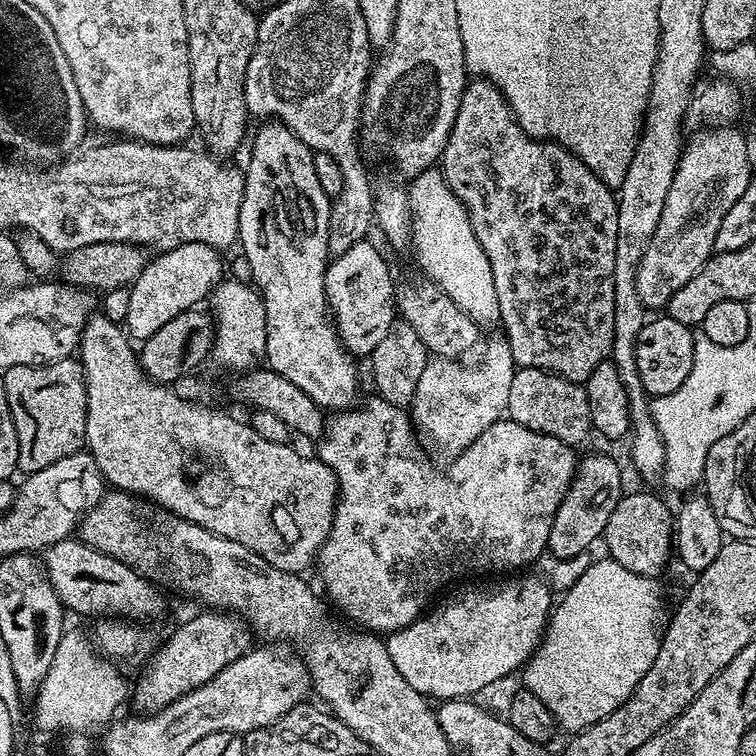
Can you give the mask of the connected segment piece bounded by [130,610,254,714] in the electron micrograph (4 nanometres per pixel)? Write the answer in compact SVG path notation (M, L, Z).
M200 610L193 620L180 624L164 640L164 645L153 654L144 668L144 673L136 680L136 693L131 693L130 700L137 704L141 713L157 712L165 708L172 700L182 698L187 692L194 691L198 686L210 682L214 674L218 674L230 662L234 662L242 654L253 647L254 636L243 619L219 610Z

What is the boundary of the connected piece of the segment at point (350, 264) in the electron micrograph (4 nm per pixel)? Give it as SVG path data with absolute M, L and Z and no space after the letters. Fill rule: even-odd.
M368 243L354 244L342 254L331 257L324 272L324 294L328 299L330 319L336 325L340 341L356 358L371 357L398 316L392 272L383 254Z

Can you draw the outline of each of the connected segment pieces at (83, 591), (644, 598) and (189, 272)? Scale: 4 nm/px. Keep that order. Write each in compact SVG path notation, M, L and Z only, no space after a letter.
M69 538L43 549L42 563L48 581L69 613L81 612L95 618L111 614L132 622L145 622L154 619L164 608L164 600L156 593L158 588L153 581L135 572L129 564L94 550L79 538Z
M611 558L603 559L593 559L589 569L574 582L572 588L559 597L558 603L551 613L548 627L544 629L544 639L541 640L539 648L522 672L522 677L524 676L525 682L528 683L525 684L527 691L533 692L548 707L550 714L556 719L556 723L561 729L569 728L569 733L572 734L581 732L583 728L588 728L594 722L606 718L614 710L618 710L618 706L627 702L632 691L638 686L638 682L646 674L646 670L650 670L650 666L660 649L661 637L658 635L658 628L656 632L656 623L660 620L660 588L655 584L657 581L651 576L634 574L630 570L626 570L626 566L618 566L618 562L614 562Z
M190 242L153 255L144 265L142 274L138 274L136 281L129 287L130 304L122 323L129 337L136 342L148 340L150 334L154 334L162 326L166 326L166 322L170 322L170 318L174 318L174 314L182 314L189 308L197 307L201 303L199 300L203 296L205 299L222 279L220 271L223 270L224 264L220 261L220 256L221 253L217 249L206 246L202 242Z

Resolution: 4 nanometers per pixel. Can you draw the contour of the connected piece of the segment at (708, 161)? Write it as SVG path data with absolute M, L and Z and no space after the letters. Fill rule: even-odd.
M708 126L705 132L700 132L692 141L683 145L680 153L680 161L676 167L674 174L674 182L670 186L670 190L666 194L666 206L662 206L662 218L660 224L656 227L656 233L652 235L652 241L646 246L646 250L642 254L642 258L638 262L638 270L636 271L636 285L638 286L638 298L642 298L645 309L652 308L663 309L670 302L670 298L674 294L678 294L678 290L682 290L682 286L686 286L686 282L690 282L690 278L694 278L694 274L698 274L698 270L702 270L702 266L712 255L714 255L712 247L714 246L714 238L718 234L718 226L722 226L722 218L726 218L726 210L730 210L730 206L734 206L734 202L738 202L738 198L742 198L742 194L746 190L748 181L753 179L754 169L746 156L746 142L744 141L744 132L741 129L732 128L736 126Z

